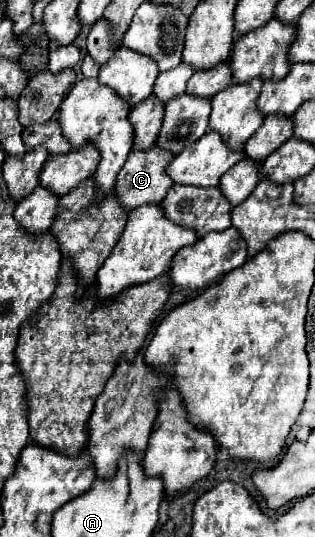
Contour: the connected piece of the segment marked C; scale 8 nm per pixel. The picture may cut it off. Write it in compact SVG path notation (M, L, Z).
M157 144L149 150L131 150L125 166L117 174L117 198L127 208L133 210L143 204L161 202L167 194L167 190L173 186L173 180L165 174L165 166L173 160L173 154L167 150L157 150Z

